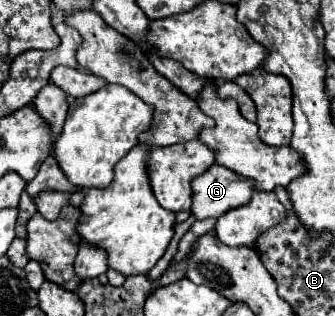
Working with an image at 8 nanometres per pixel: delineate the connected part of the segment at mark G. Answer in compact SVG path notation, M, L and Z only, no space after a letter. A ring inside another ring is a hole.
M214 164L200 178L194 178L192 192L192 214L204 220L220 218L228 210L246 206L258 190L254 188L254 180Z

